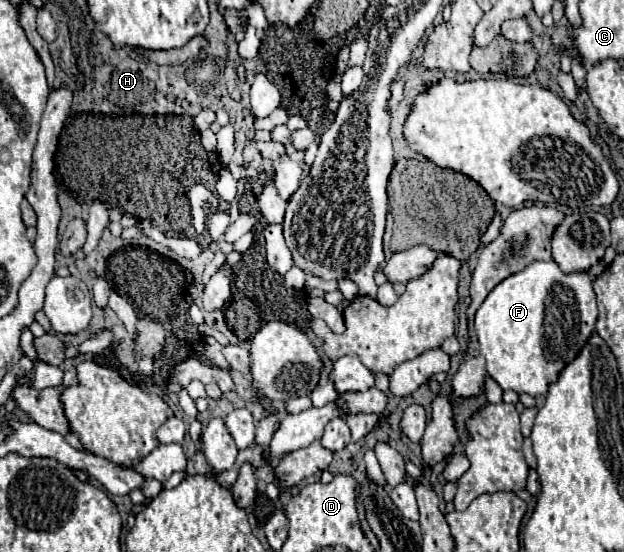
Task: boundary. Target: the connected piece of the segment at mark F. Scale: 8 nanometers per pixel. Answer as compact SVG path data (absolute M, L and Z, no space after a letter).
M533 261L521 273L501 281L475 313L475 335L487 373L503 387L531 397L545 397L547 385L557 379L561 369L575 359L597 323L597 303L591 277L587 273L565 275L555 261Z

